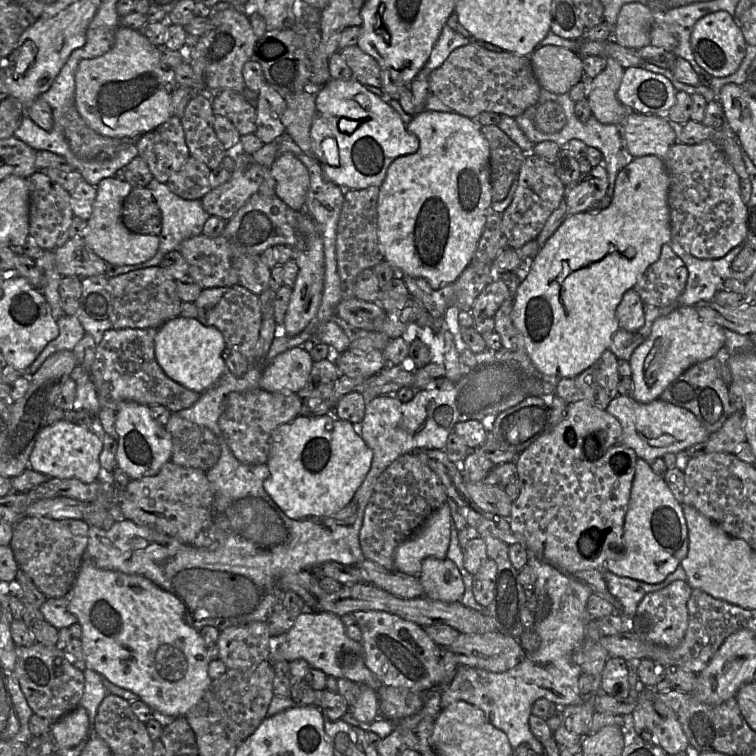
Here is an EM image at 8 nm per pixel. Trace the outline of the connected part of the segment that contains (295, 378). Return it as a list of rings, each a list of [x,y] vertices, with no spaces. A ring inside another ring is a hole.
[[[297,346],[288,349],[263,367],[259,387],[271,393],[297,393],[304,388],[312,365],[311,355],[304,348]]]

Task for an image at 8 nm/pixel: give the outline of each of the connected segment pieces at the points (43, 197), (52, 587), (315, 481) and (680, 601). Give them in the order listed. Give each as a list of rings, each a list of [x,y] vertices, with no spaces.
[[[44,171],[26,178],[28,184],[29,237],[43,250],[54,251],[70,238],[69,227],[74,217],[70,193],[50,179]]]
[[[38,516],[24,517],[13,526],[9,546],[15,560],[46,599],[63,598],[70,592],[85,557],[89,527],[83,520],[54,520]]]
[[[335,412],[320,417],[298,415],[292,421],[278,426],[271,435],[266,463],[269,476],[263,487],[291,519],[331,516],[351,501],[370,470],[372,458],[373,452],[359,434],[359,429],[349,421],[339,419]]]
[[[675,580],[663,589],[647,593],[640,601],[636,614],[632,618],[632,631],[653,643],[667,647],[678,646],[689,625],[688,600],[692,590],[687,580]]]

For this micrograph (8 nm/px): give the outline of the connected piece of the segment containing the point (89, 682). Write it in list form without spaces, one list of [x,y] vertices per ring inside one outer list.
[[[86,668],[83,672],[84,675],[84,690],[79,705],[86,709],[89,723],[90,733],[89,736],[94,736],[94,722],[97,715],[97,710],[100,703],[108,693],[124,698],[128,702],[139,700],[139,697],[129,690],[120,688],[109,682],[106,678],[96,673],[93,670]]]

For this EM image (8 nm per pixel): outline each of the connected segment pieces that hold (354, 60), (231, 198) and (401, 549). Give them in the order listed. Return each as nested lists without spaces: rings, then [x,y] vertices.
[[[357,45],[339,50],[342,58],[352,71],[352,79],[362,85],[371,85],[382,89],[381,69],[378,62]]]
[[[238,152],[234,160],[230,180],[212,188],[200,200],[207,213],[225,221],[233,217],[252,195],[276,195],[276,181],[270,167],[257,163],[252,154],[246,152]]]
[[[447,500],[426,519],[418,531],[398,546],[394,553],[396,570],[418,577],[424,559],[447,558],[451,521],[451,510]]]

